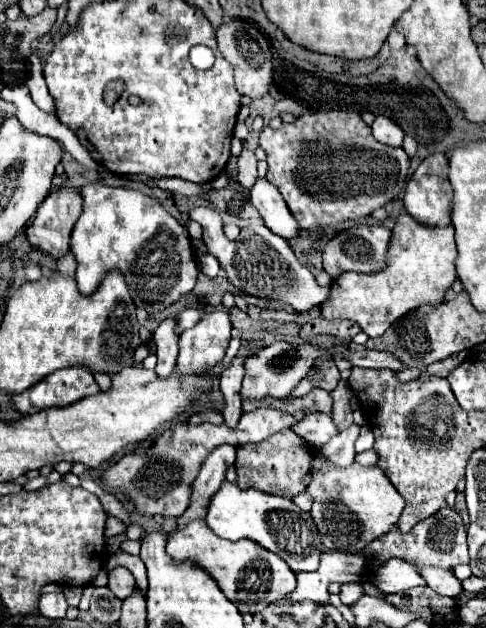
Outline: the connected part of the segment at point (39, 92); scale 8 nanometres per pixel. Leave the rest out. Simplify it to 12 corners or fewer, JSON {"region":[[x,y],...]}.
{"region":[[37,55],[29,57],[31,77],[27,87],[35,105],[43,111],[53,111],[41,61]]}

